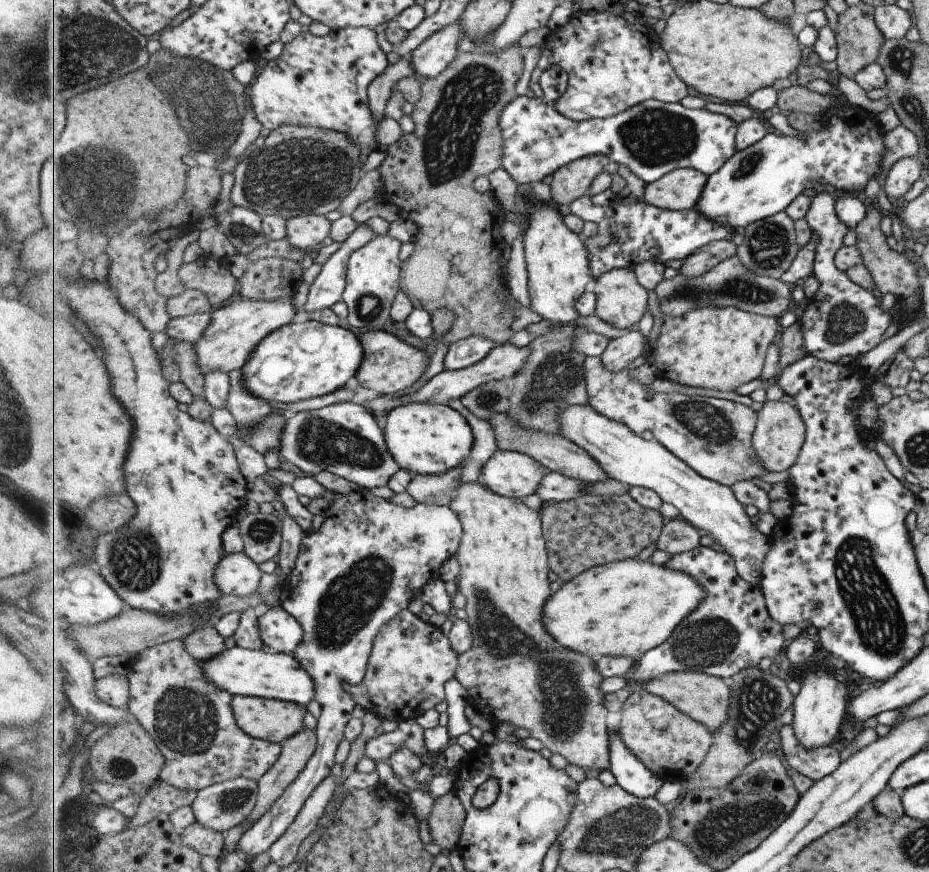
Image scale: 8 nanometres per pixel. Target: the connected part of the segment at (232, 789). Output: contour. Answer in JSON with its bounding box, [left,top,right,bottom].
[191,778,259,834]

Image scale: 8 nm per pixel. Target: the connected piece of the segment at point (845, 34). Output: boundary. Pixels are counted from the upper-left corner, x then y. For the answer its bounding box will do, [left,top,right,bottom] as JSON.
[835,3,883,79]

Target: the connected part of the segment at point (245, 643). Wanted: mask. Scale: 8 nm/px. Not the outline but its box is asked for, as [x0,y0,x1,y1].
[232,607,265,650]

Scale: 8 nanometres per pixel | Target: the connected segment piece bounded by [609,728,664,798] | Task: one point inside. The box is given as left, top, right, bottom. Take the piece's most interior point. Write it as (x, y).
(630, 772)

